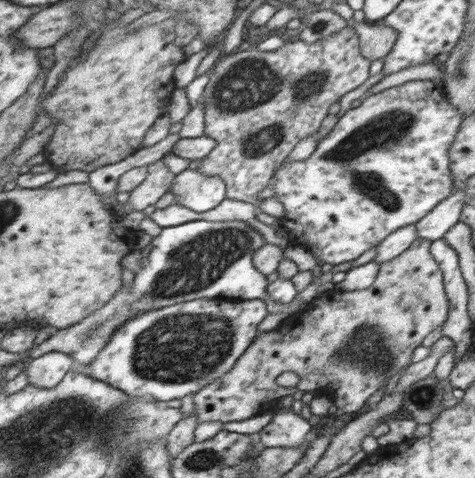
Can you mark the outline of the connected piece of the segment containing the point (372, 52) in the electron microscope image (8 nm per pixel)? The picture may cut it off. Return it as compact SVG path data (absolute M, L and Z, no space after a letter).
M357 22L352 25L352 29L359 38L361 57L369 62L379 60L379 58L383 59L386 56L385 52L388 52L397 40L395 30L384 24Z

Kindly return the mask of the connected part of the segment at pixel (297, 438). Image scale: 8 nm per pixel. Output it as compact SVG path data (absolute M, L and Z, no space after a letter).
M291 410L276 411L270 423L262 428L258 434L258 442L265 448L301 448L306 436L313 430L307 419Z

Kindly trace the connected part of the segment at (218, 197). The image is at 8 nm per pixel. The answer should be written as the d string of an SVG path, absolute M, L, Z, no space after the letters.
M185 169L179 173L171 192L177 203L195 213L209 212L227 198L225 181L218 176L205 176L198 169Z

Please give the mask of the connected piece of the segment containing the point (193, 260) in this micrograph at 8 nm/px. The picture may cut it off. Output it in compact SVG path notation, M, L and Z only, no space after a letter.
M197 220L164 228L141 250L143 268L132 285L124 286L113 300L91 316L69 328L59 329L30 353L39 358L48 352L69 353L74 362L89 364L97 358L117 329L128 320L153 309L165 308L195 299L263 299L268 294L269 280L253 261L255 252L265 246L265 238L242 221L213 222Z

